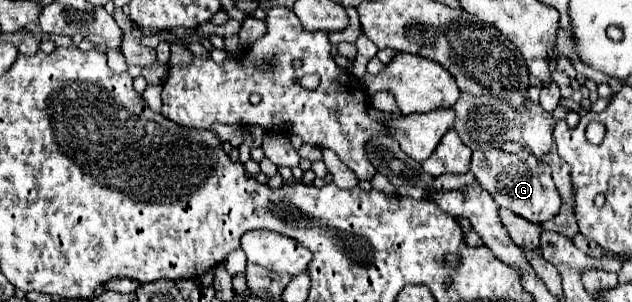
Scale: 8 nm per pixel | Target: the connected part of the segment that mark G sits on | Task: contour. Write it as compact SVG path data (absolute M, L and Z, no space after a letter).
M477 150L471 158L471 172L475 174L477 182L493 196L499 208L507 208L533 224L541 224L551 220L563 204L553 184L551 168L541 162L543 160L535 158L527 150L517 154L507 154L503 150Z

